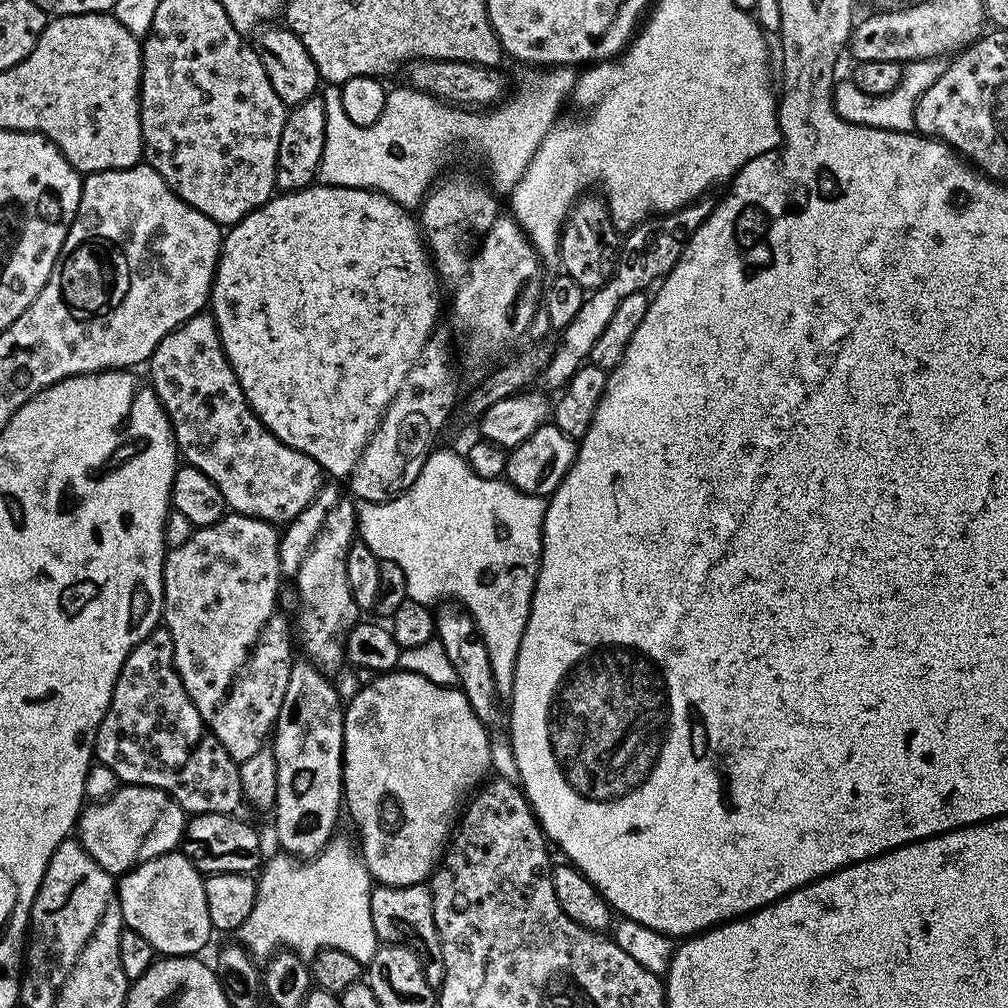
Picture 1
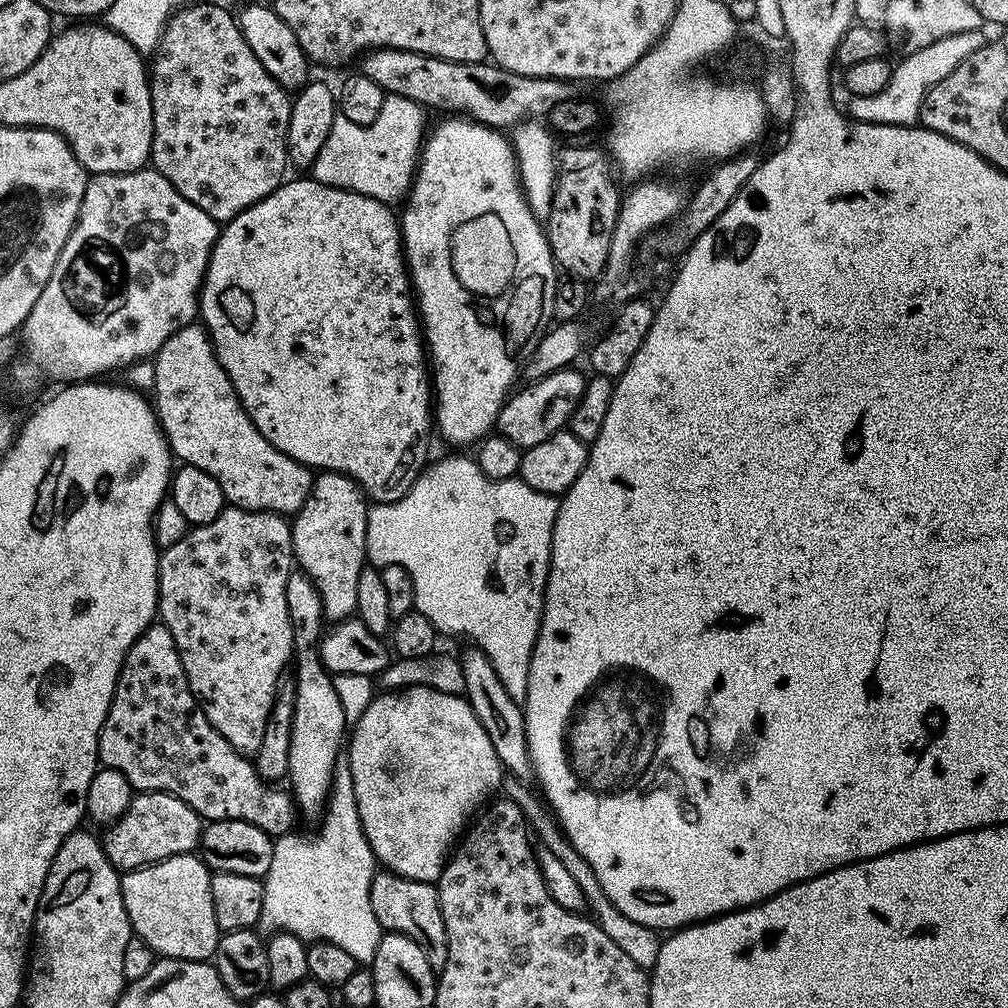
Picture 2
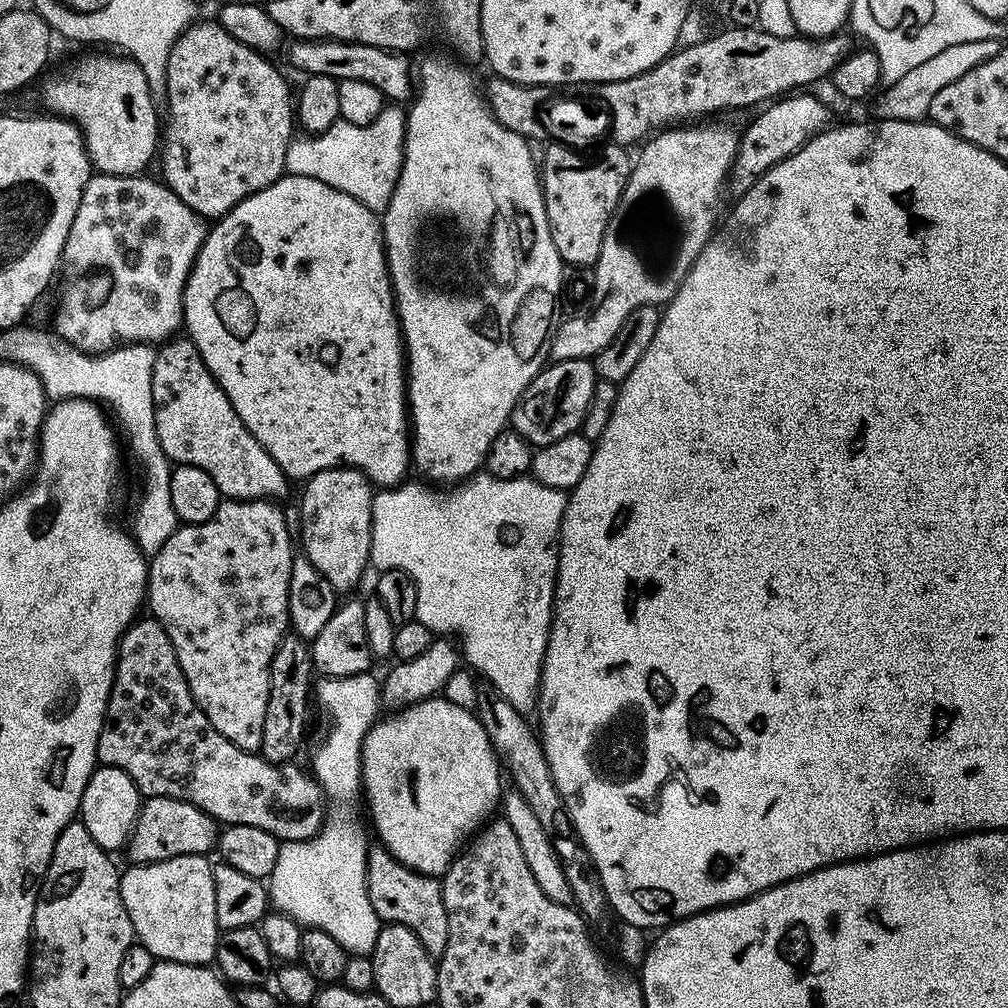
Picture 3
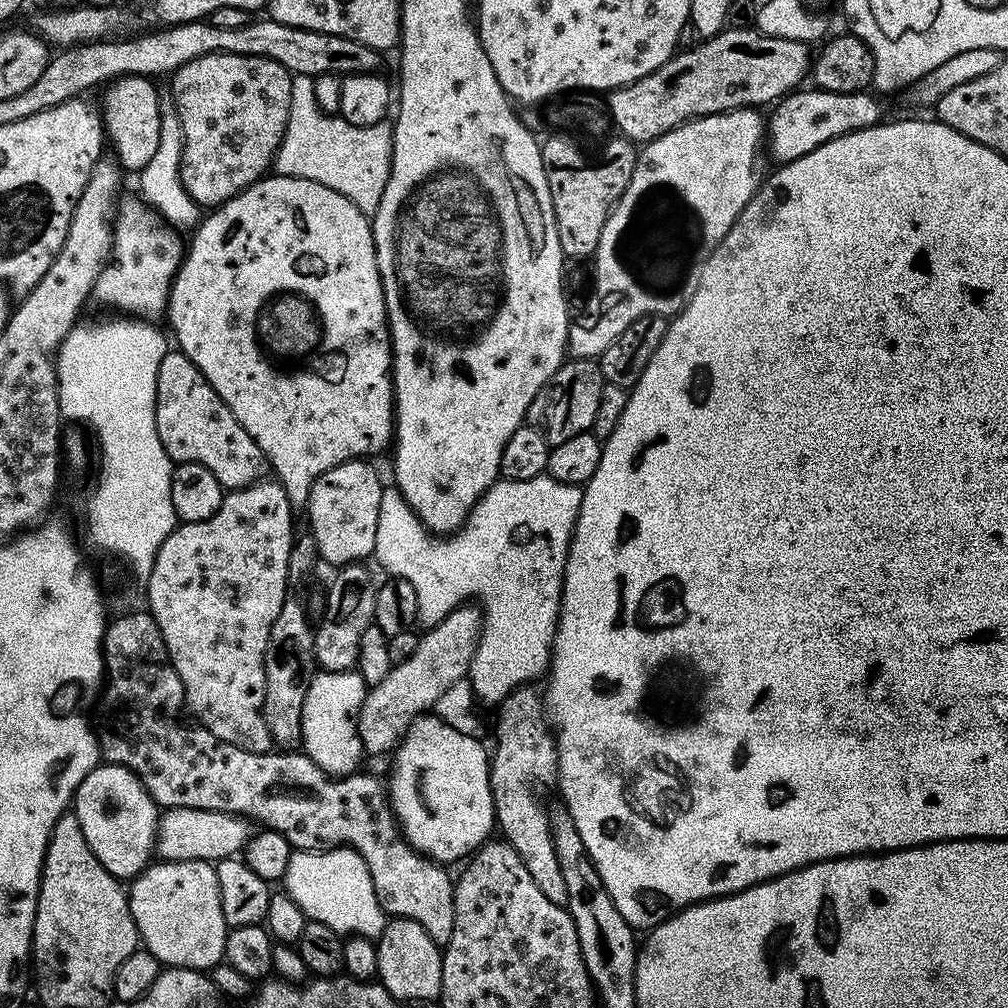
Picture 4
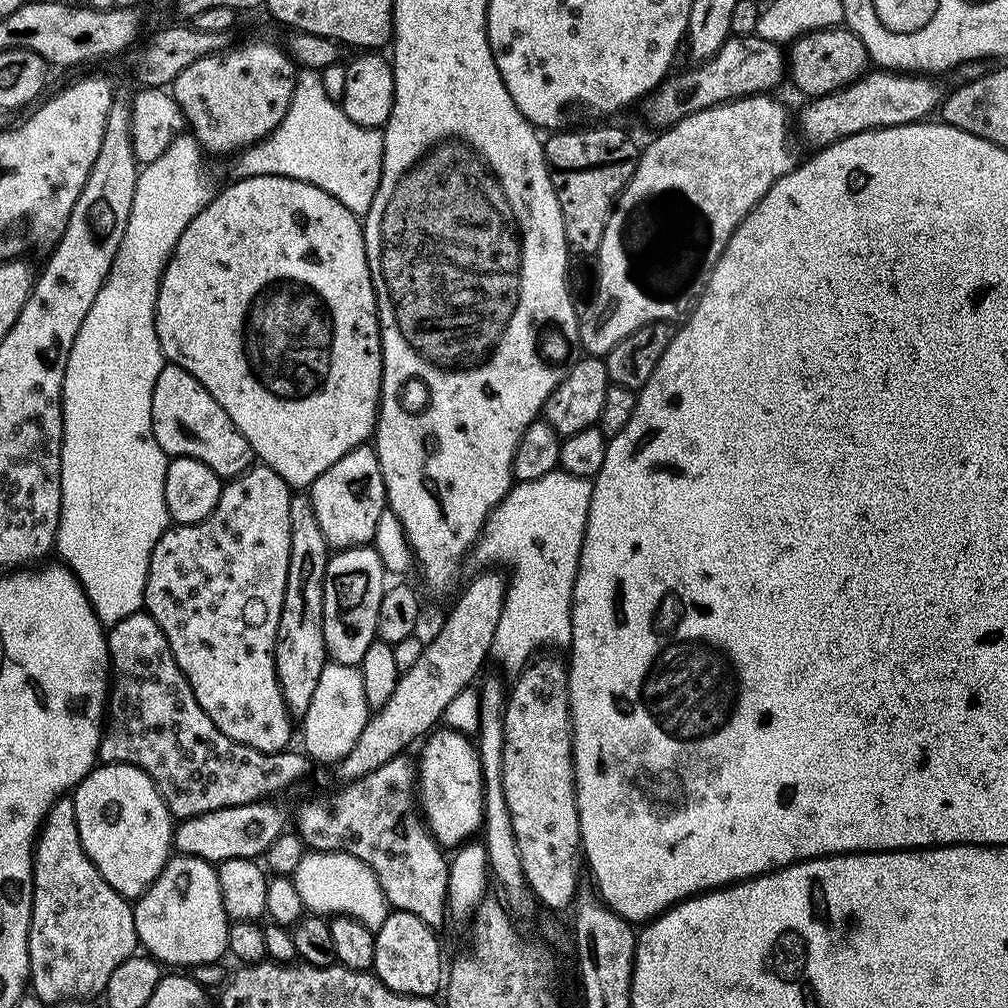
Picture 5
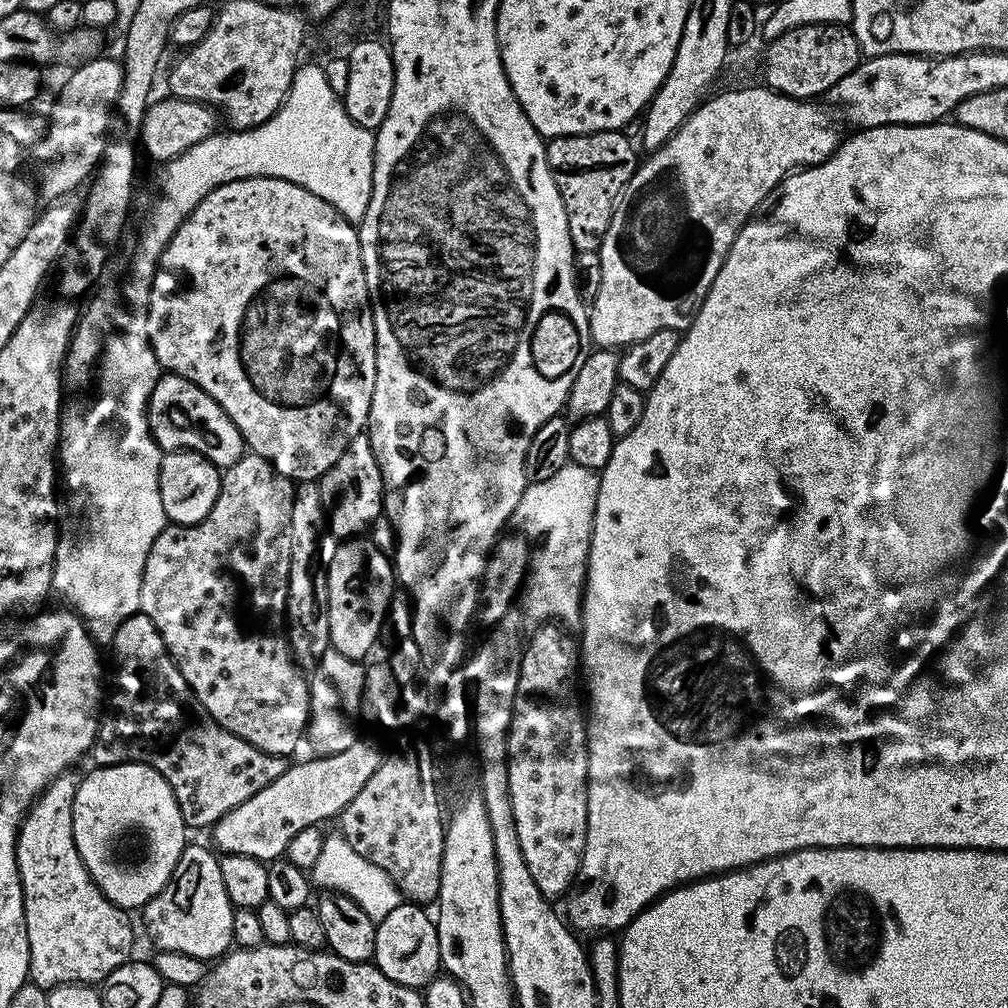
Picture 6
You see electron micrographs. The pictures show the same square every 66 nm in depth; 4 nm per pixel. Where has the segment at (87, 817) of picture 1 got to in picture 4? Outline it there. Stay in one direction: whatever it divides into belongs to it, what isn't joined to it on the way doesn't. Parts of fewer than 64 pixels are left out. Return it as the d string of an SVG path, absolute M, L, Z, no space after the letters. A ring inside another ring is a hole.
M165 808L158 816L155 851L161 861L206 860L215 862L243 853L244 847L248 845L248 839L253 834L253 825L243 816L231 816L225 812L194 810L193 808Z

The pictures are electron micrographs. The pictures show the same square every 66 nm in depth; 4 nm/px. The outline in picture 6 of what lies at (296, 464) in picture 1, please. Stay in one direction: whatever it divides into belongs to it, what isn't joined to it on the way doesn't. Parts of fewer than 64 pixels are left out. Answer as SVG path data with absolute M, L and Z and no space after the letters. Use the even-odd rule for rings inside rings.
M161 375L148 399L148 428L164 452L197 452L223 470L246 455L244 436L234 422L210 398L210 394L181 376Z

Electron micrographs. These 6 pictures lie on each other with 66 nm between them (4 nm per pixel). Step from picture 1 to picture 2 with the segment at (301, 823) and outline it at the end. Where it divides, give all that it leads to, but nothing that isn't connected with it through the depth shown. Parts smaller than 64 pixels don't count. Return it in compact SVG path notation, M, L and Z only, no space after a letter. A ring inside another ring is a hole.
M298 568L293 569L287 579L286 602L292 626L294 668L296 664L295 708L287 779L299 813L316 820L323 815L328 800L333 770L344 744L348 721L342 710L341 699L334 690L333 677L319 658L325 621L321 595L312 580Z

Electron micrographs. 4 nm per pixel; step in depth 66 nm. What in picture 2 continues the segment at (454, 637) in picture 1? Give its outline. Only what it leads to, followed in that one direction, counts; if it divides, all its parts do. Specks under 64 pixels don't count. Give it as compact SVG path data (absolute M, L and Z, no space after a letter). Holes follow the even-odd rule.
M468 646L464 653L459 653L460 676L464 680L463 695L468 704L474 710L478 722L482 722L482 730L486 730L490 742L494 745L494 754L500 760L500 767L504 769L509 777L517 776L520 780L532 780L532 759L528 753L526 742L526 728L524 726L523 707L502 686L498 678L498 670L490 662L483 647Z

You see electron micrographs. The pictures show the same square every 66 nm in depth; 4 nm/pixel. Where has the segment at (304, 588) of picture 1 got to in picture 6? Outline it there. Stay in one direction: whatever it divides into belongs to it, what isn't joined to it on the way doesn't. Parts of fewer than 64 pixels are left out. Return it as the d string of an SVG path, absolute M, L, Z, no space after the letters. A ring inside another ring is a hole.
M367 435L355 436L346 446L342 458L338 458L338 462L334 462L330 470L326 470L326 474L320 477L318 483L324 507L328 509L328 527L337 538L359 537L367 533L364 531L376 519L381 519L384 507L384 483Z

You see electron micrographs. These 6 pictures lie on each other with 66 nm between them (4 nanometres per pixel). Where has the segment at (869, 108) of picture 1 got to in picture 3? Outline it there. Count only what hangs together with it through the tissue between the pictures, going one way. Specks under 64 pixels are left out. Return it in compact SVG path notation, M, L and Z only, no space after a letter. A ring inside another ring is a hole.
M999 39L958 42L958 46L946 46L942 54L934 54L934 58L922 62L922 66L914 66L914 70L910 70L910 74L906 74L905 77L898 78L898 82L887 85L879 93L881 96L876 104L875 115L885 120L923 121L930 110L930 102L934 102L934 94L938 94L942 86L950 86L950 82L958 82L958 78L962 78L966 70L974 70L974 66L982 66L982 62L994 58L1000 46Z

